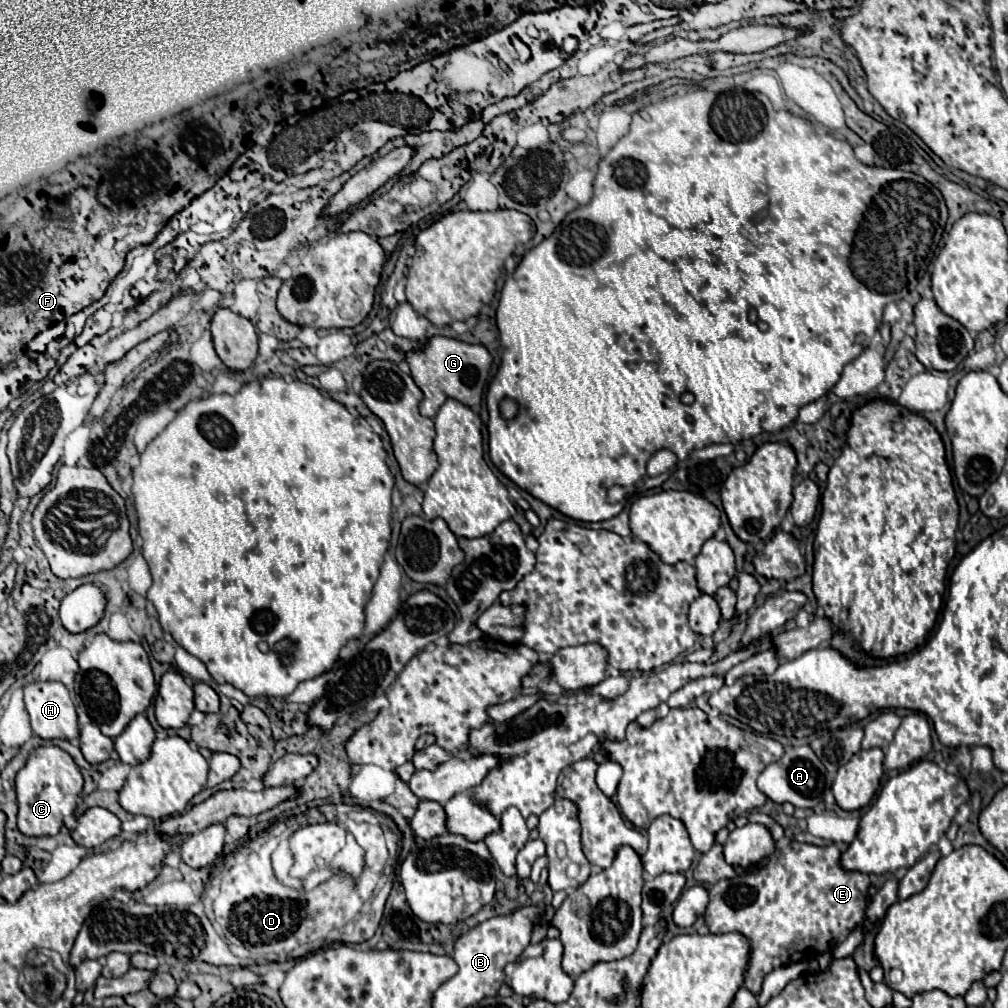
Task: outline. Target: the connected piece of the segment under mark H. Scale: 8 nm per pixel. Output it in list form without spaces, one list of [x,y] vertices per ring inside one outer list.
[[[32,682],[24,686],[24,702],[36,736],[44,740],[74,740],[80,736],[74,701],[64,684]]]

